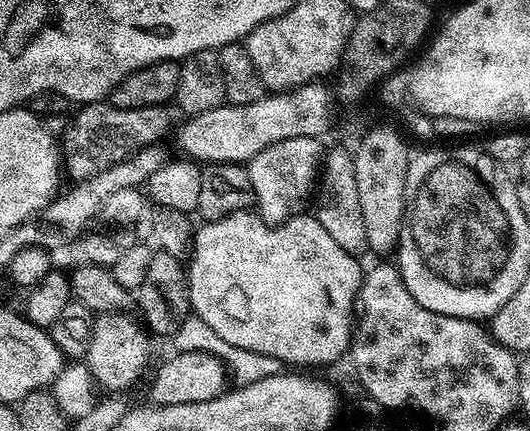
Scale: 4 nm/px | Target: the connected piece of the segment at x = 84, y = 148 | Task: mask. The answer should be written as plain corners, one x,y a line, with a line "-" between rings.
90,102
82,105
81,110
73,118
73,123
65,130
65,142
63,138
63,166
66,171
77,174
78,179
89,178
92,174
103,172
109,166
121,162
123,159
141,150
144,146
158,143
161,137
169,130
173,118
169,115
170,107
163,106
140,106
139,108
115,108
108,102

